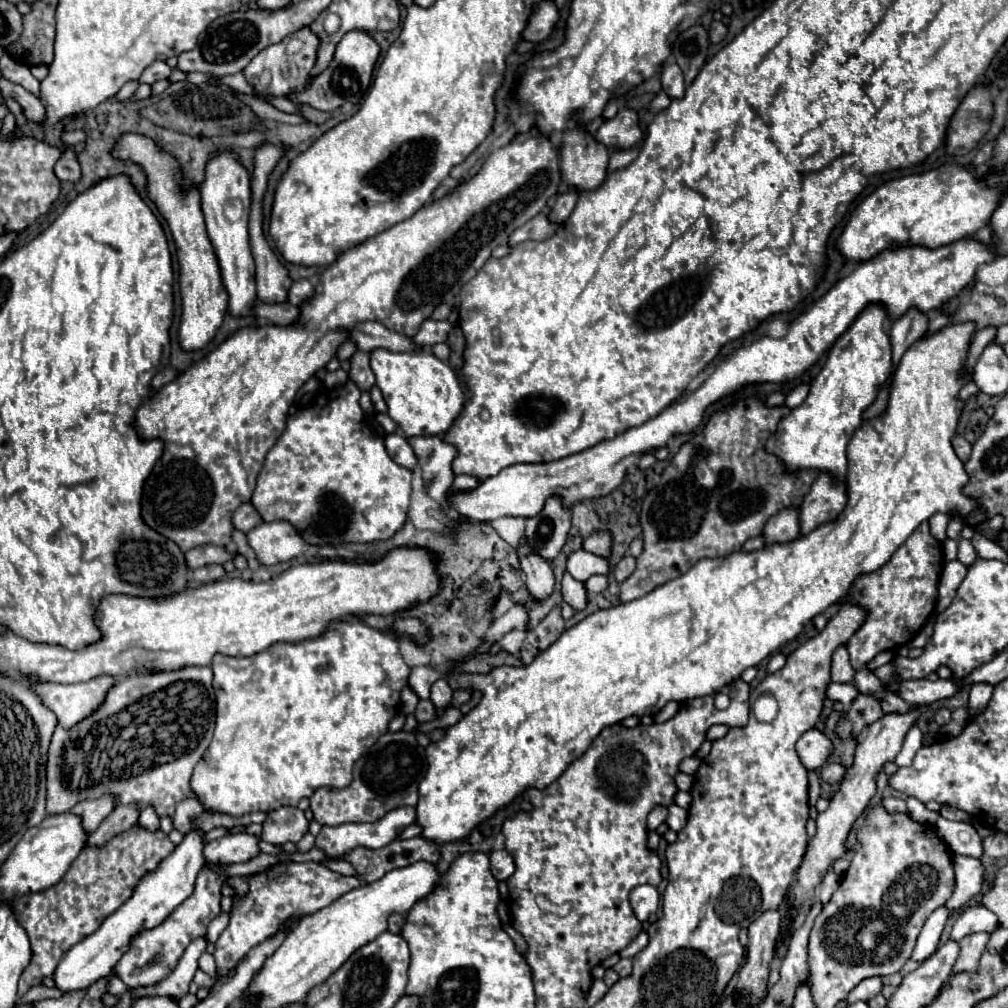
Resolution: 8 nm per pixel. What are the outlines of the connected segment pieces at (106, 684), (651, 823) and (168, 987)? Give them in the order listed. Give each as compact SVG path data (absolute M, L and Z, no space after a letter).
M102 674L100 678L94 678L92 682L80 682L80 684L68 684L60 686L56 682L44 682L44 686L28 686L38 694L38 698L48 706L56 718L58 724L64 728L76 726L76 722L82 722L104 702L104 694L118 682L118 678L112 678L108 674Z
M656 806L650 814L648 814L648 830L656 830L668 816L668 810L664 806Z
M196 938L192 940L192 946L188 946L188 950L184 950L178 966L172 970L172 974L168 974L168 978L164 978L164 982L156 984L156 986L140 986L140 988L132 988L132 996L168 996L172 1000L180 1000L188 994L188 986L194 978L194 972L198 970L198 960L206 950L206 940L204 938Z

